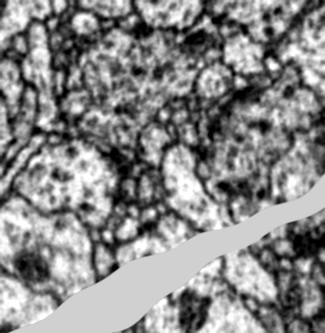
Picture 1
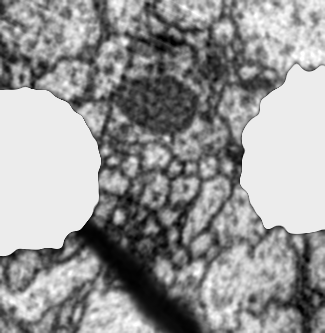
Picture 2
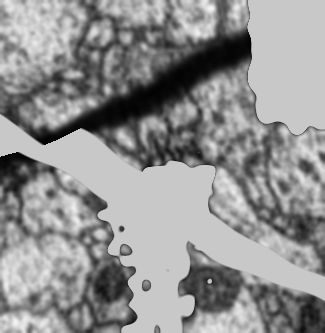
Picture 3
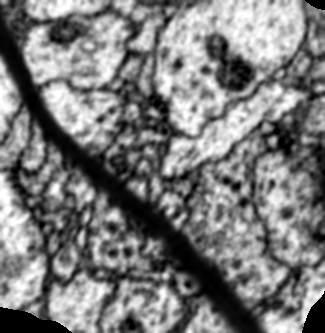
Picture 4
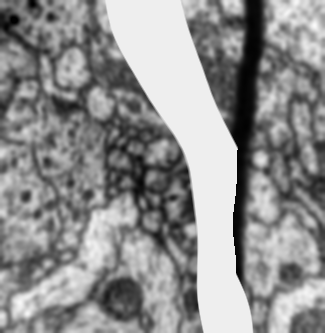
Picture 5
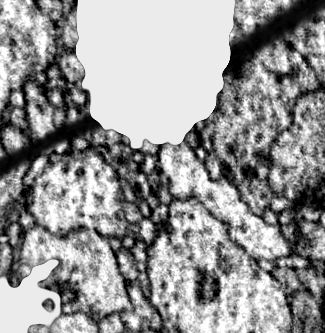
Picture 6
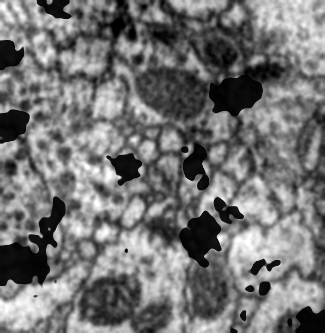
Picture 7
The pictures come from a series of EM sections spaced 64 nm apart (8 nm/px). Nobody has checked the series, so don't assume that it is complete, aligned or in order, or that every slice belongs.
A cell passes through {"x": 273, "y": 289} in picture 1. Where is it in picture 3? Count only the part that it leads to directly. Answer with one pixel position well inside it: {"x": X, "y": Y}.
{"x": 218, "y": 186}

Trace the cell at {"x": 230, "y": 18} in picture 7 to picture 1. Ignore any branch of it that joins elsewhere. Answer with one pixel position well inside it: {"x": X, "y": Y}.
{"x": 84, "y": 23}

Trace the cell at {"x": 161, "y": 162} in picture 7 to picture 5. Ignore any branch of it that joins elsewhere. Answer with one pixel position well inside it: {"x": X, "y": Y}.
{"x": 152, "y": 179}

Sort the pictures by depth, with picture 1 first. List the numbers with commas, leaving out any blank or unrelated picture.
1, 6, 4, 5, 3, 2, 7

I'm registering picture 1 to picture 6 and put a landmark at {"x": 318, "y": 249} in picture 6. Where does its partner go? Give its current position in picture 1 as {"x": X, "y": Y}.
{"x": 310, "y": 306}

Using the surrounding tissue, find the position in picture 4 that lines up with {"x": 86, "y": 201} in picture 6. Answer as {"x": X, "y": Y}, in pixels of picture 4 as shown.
{"x": 87, "y": 114}

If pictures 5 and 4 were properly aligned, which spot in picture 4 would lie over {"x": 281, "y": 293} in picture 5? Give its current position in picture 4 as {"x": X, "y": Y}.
{"x": 86, "y": 17}

